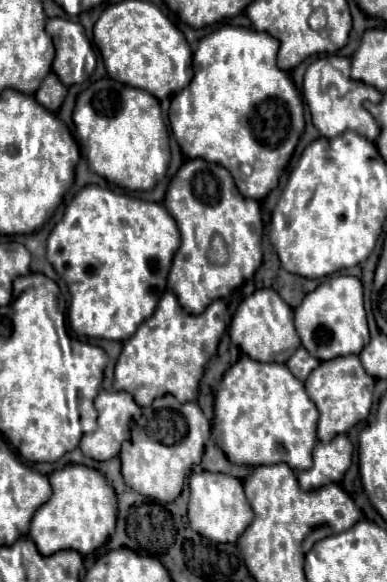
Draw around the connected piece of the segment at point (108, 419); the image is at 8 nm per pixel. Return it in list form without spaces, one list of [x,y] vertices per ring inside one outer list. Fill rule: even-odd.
[[[99,391],[95,407],[99,411],[97,429],[85,433],[79,447],[87,457],[107,461],[119,455],[121,443],[129,437],[131,423],[141,415],[141,407],[127,391]]]

